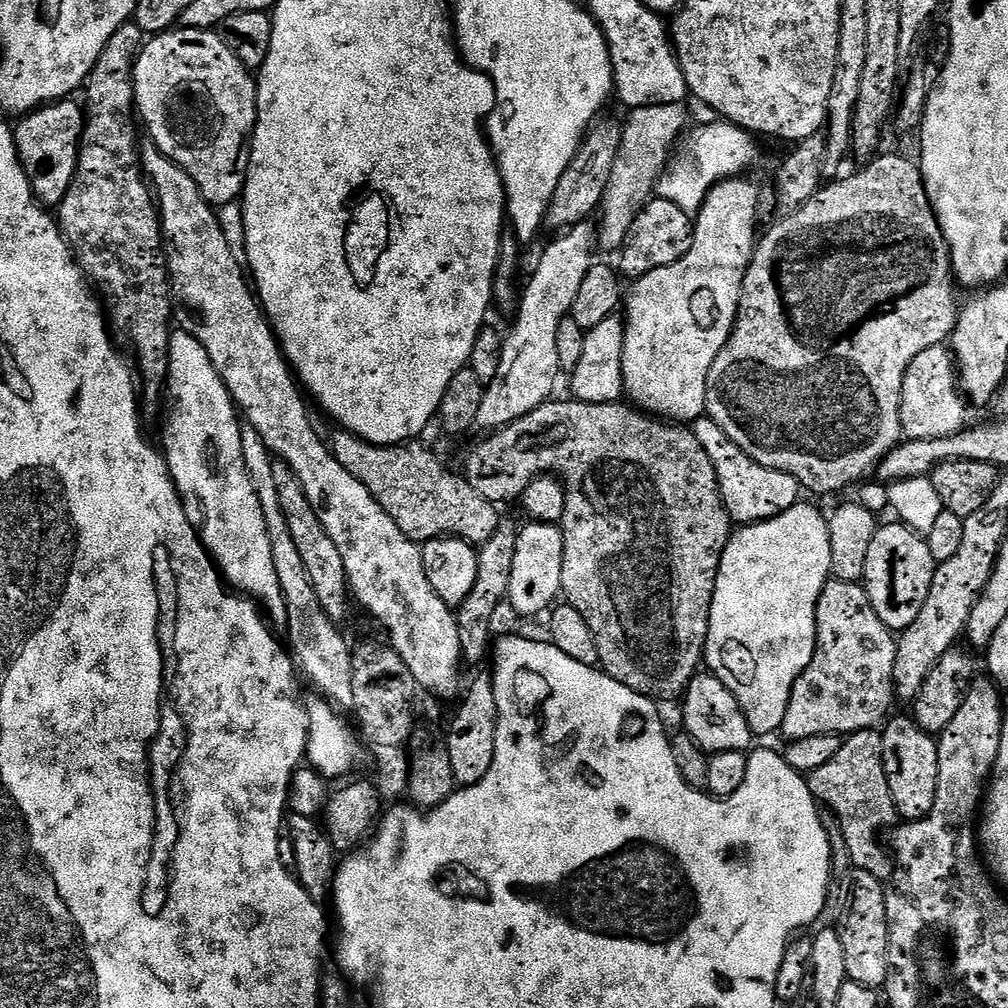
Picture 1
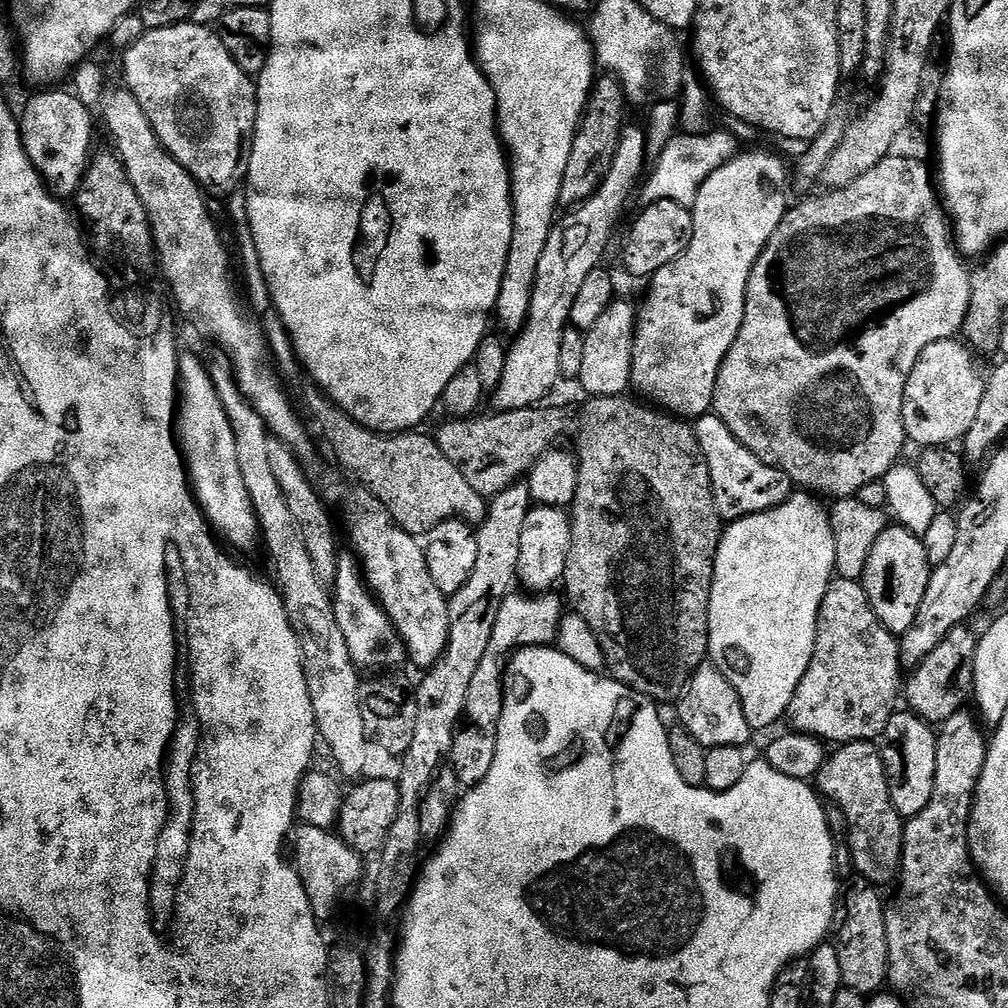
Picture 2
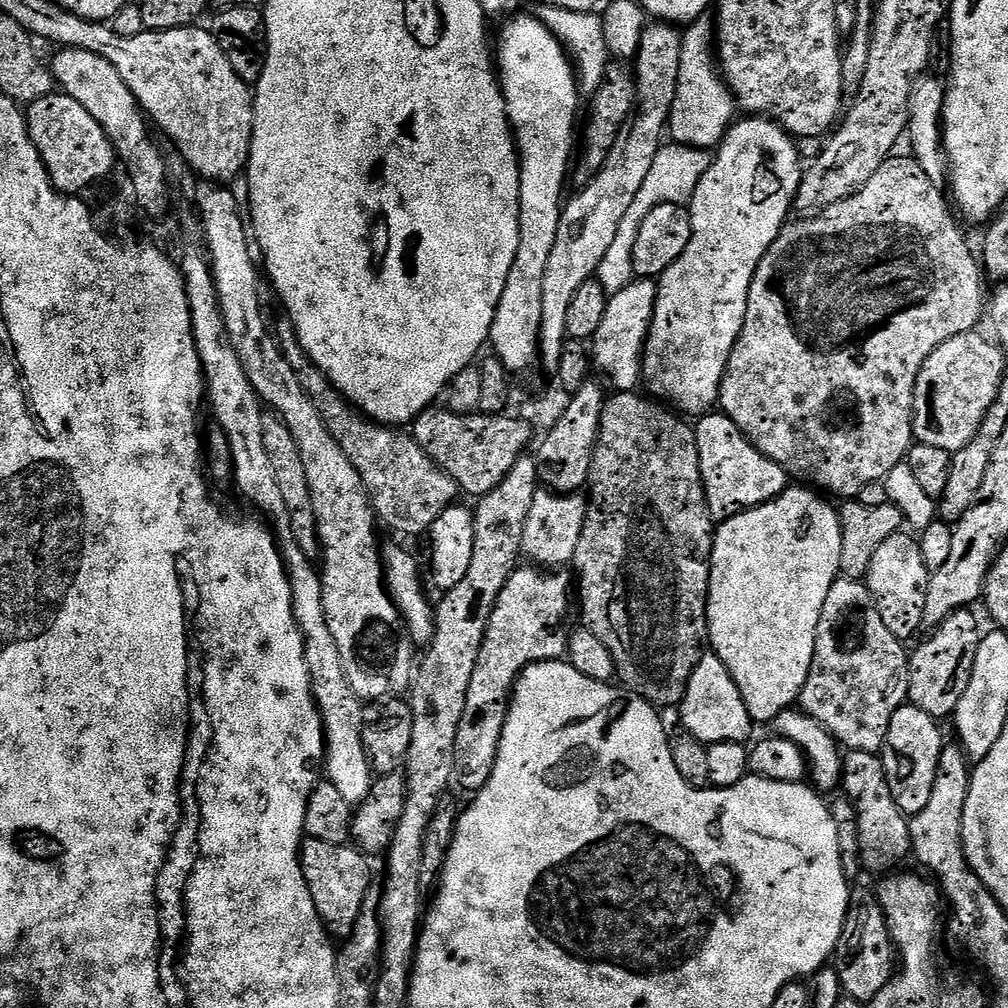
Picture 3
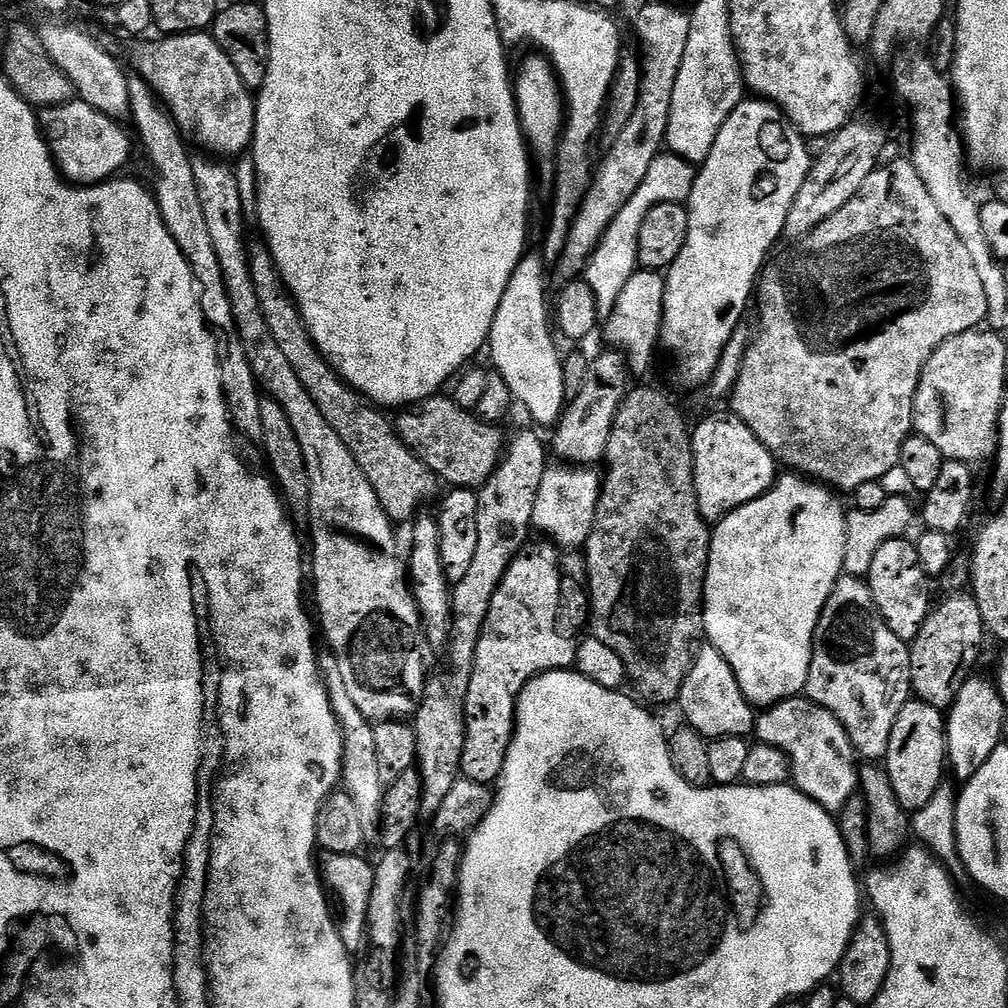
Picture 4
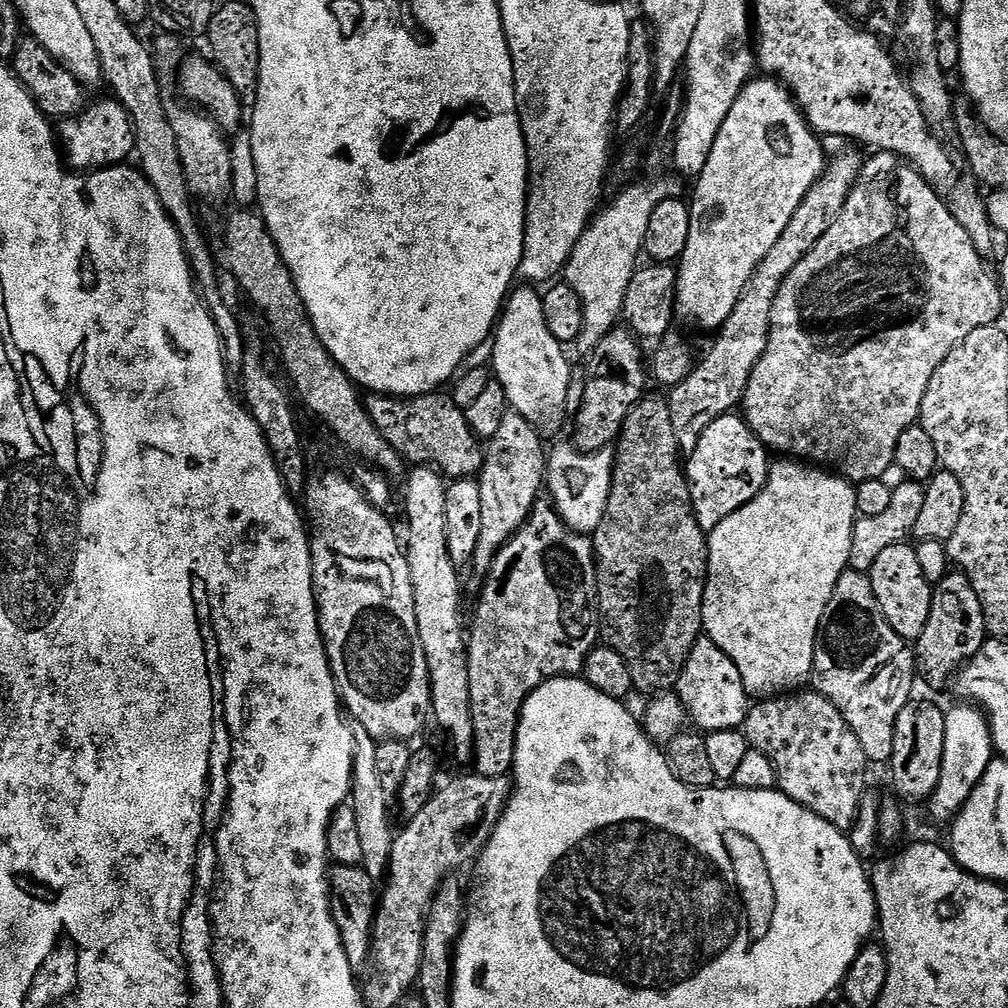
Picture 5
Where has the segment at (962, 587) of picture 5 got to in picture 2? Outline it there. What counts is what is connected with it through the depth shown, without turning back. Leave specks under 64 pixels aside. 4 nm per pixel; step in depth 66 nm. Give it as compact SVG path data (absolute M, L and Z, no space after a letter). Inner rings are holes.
M961 626L950 630L950 634L942 642L938 642L937 648L930 653L925 660L919 664L911 673L912 676L907 677L906 687L903 689L902 696L906 701L907 707L916 715L927 720L933 726L939 726L946 723L950 718L954 718L954 714L958 714L965 707L964 704L969 703L972 696L972 683L974 682L974 654L976 653L976 642L978 639L977 633L971 632L971 627Z

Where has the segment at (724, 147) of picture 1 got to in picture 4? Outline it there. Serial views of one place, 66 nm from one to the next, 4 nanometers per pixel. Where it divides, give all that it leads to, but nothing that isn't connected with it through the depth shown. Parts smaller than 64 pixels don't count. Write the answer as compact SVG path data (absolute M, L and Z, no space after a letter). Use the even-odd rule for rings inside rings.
M662 154L654 158L654 162L650 162L650 174L646 174L646 178L642 178L642 186L634 190L634 198L630 198L630 202L626 202L626 206L618 210L618 218L610 222L606 234L582 273L583 279L588 281L597 313L601 317L607 318L612 313L618 302L618 294L622 294L626 282L630 282L632 275L638 271L638 230L642 230L646 214L650 214L650 210L654 210L654 206L659 204L684 204L694 190L696 174L697 169L690 162L677 156Z

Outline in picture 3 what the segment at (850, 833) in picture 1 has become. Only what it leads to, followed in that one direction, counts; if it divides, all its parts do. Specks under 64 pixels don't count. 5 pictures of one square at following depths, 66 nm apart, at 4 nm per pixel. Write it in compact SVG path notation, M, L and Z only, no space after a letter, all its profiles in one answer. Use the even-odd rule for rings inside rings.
M849 751L844 757L842 792L851 800L858 818L860 862L863 871L888 874L899 869L896 867L904 859L909 859L912 850L909 817L905 816L898 802L894 802L894 794L890 794L890 782L886 782L883 759L874 752Z

